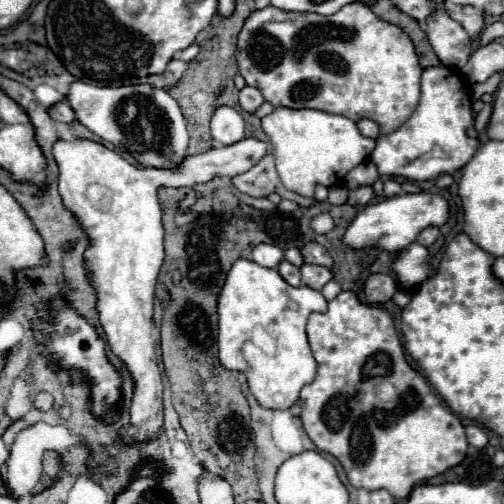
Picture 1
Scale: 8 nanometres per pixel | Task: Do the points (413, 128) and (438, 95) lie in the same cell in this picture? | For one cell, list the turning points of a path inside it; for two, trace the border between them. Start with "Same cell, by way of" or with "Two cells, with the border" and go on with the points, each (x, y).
Same cell, by way of (426, 113)

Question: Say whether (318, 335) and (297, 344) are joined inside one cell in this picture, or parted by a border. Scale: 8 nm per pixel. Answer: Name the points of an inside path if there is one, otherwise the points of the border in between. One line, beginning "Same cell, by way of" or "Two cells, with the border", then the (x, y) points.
Two cells, with the border (300, 403), (300, 391), (307, 384), (313, 382), (318, 366), (308, 341), (306, 325), (312, 313), (323, 313), (328, 310), (328, 301)

